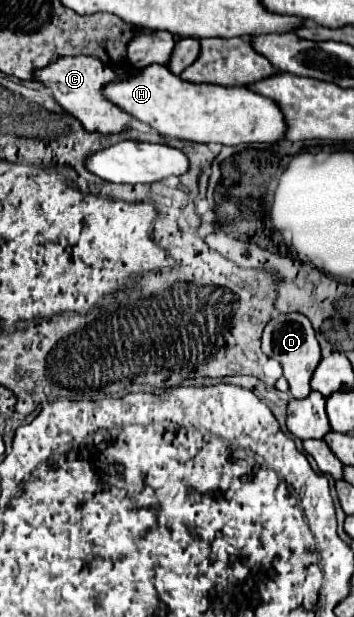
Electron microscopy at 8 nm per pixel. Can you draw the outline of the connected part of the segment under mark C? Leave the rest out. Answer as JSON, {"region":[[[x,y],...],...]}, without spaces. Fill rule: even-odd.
{"region":[[[80,55],[80,57],[60,57],[52,65],[34,73],[34,77],[36,77],[36,81],[40,81],[42,85],[46,85],[52,91],[54,99],[68,113],[72,113],[76,119],[82,121],[86,131],[96,131],[96,133],[108,135],[108,133],[122,133],[124,129],[128,129],[132,117],[102,95],[102,89],[110,81],[118,79],[118,75],[108,65],[104,65],[102,61],[98,61],[94,57],[84,57],[84,55]]]}

